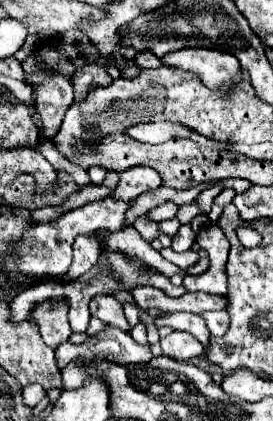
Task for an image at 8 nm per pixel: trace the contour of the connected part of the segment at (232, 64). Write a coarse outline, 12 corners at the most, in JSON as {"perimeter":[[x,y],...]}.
{"perimeter":[[182,48],[162,58],[200,74],[212,90],[240,80],[234,54],[212,48]]}

